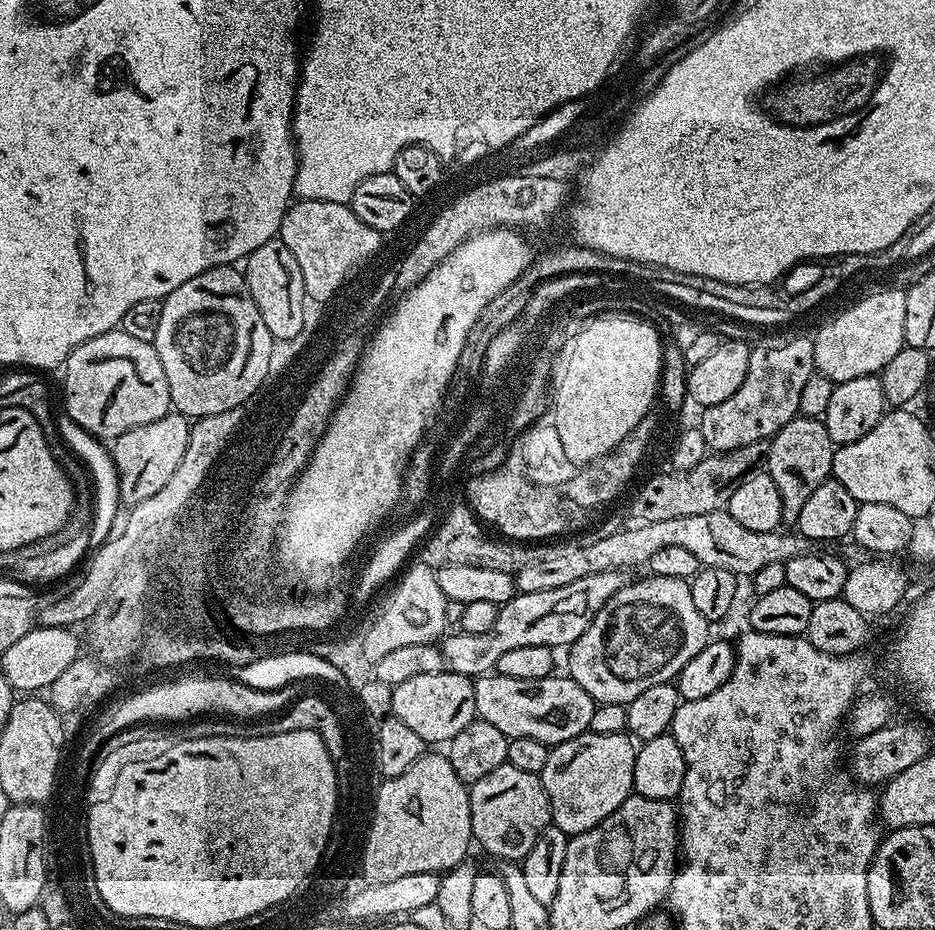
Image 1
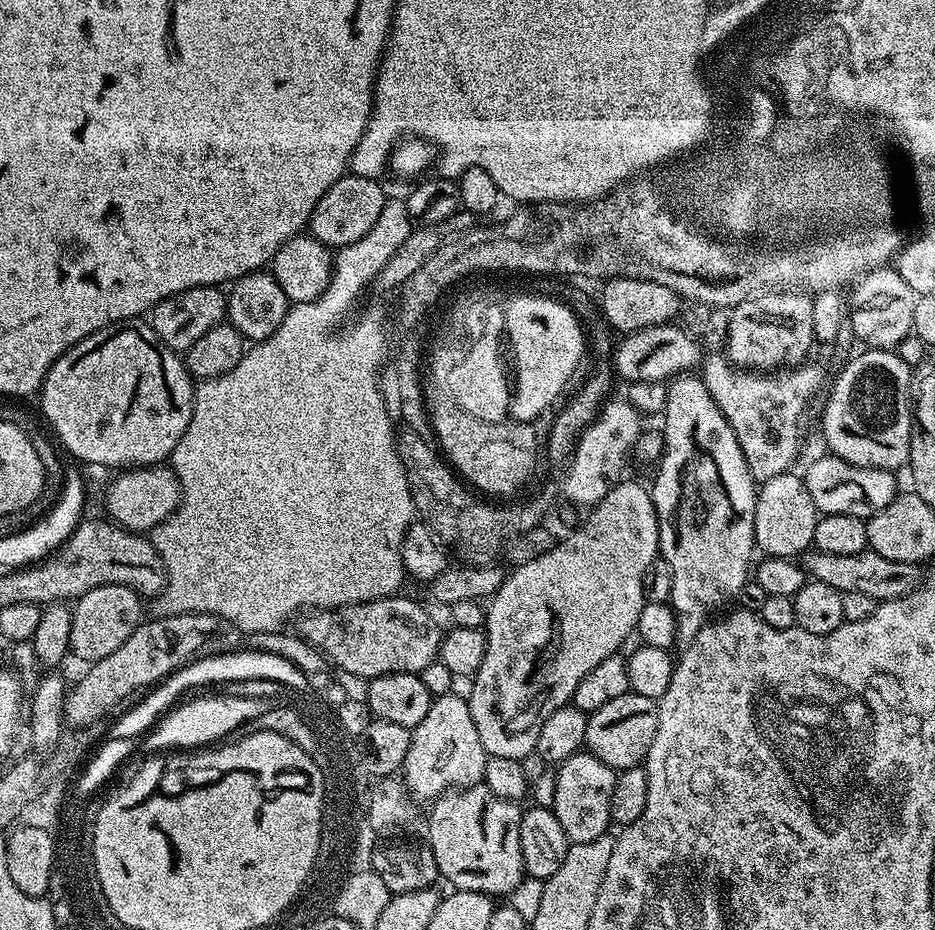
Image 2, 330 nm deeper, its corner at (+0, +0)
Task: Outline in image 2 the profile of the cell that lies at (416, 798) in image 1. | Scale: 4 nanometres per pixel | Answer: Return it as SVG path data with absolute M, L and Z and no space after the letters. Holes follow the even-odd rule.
M463 695L437 696L432 701L426 718L412 729L410 750L406 750L406 762L402 769L404 787L413 801L431 802L453 788L469 788L484 779L488 752L478 738L474 718L470 718L470 706Z

